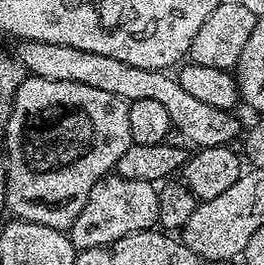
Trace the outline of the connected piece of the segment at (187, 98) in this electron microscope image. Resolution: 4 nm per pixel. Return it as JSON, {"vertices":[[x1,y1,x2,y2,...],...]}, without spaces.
{"vertices":[[23,41,18,46,18,66,20,63,27,70,27,73,37,77,45,77,45,81,77,81,77,85,93,85,93,89,105,89,105,93,113,93,117,97,128,101,158,101,168,111,172,128,178,134,185,136,192,148,231,145,240,138,241,127,239,131,239,119,235,116,236,112,234,110,217,109,217,105,205,105,205,101,197,101,197,97,192,97,185,89,181,89,178,78,171,76,170,79,170,74,167,71,137,69,137,65,125,65,125,61,117,61,117,57,105,57,105,53,89,53,89,49,73,49,69,45]]}

